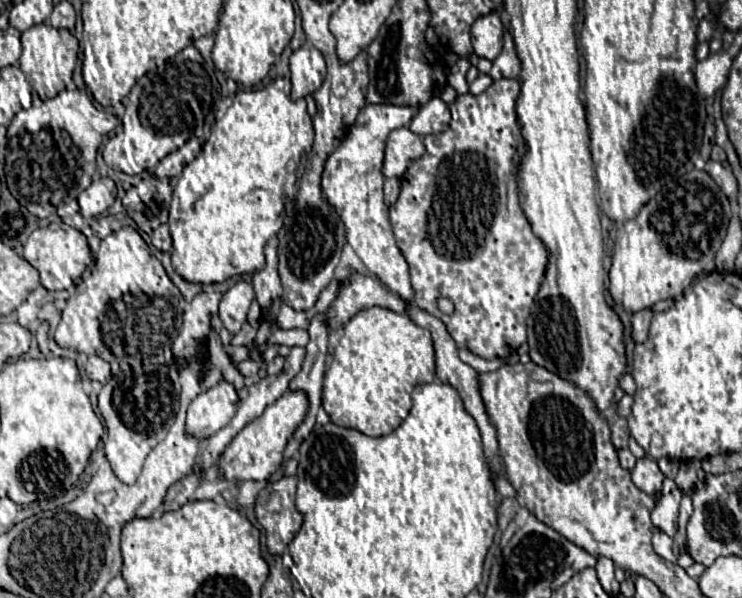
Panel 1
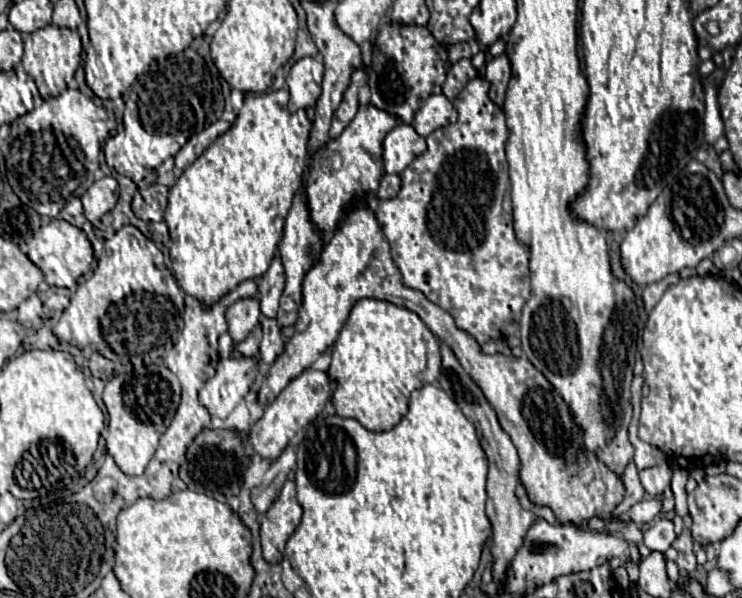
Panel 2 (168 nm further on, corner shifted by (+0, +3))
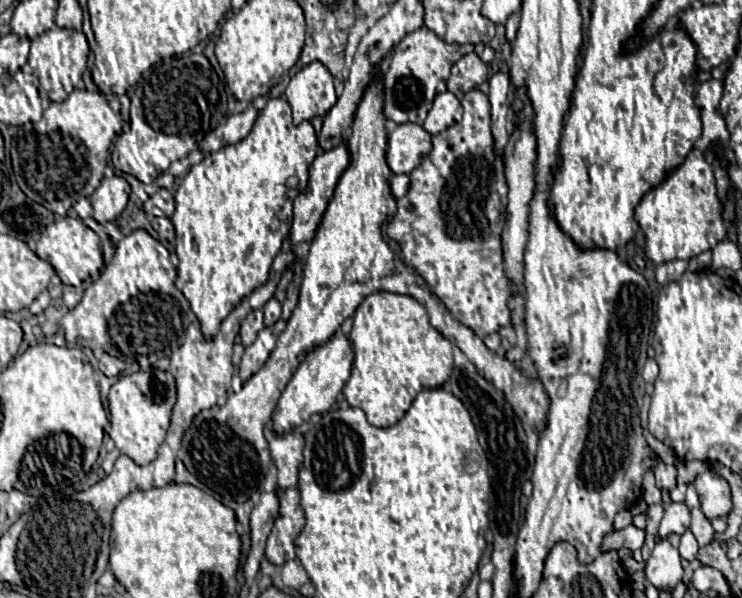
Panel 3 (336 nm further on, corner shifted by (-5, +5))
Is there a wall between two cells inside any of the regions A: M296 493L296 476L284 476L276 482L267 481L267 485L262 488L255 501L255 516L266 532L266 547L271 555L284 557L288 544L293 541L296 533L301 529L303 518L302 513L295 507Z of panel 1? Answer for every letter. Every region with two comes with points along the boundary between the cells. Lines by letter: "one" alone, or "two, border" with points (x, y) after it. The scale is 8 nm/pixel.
A: one

